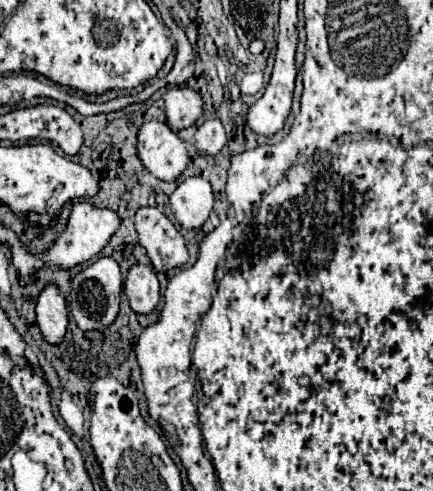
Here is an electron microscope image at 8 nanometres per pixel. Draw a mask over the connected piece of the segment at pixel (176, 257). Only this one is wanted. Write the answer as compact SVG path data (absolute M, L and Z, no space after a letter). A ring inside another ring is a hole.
M148 206L136 212L136 232L156 272L168 272L188 262L182 234L158 208Z

